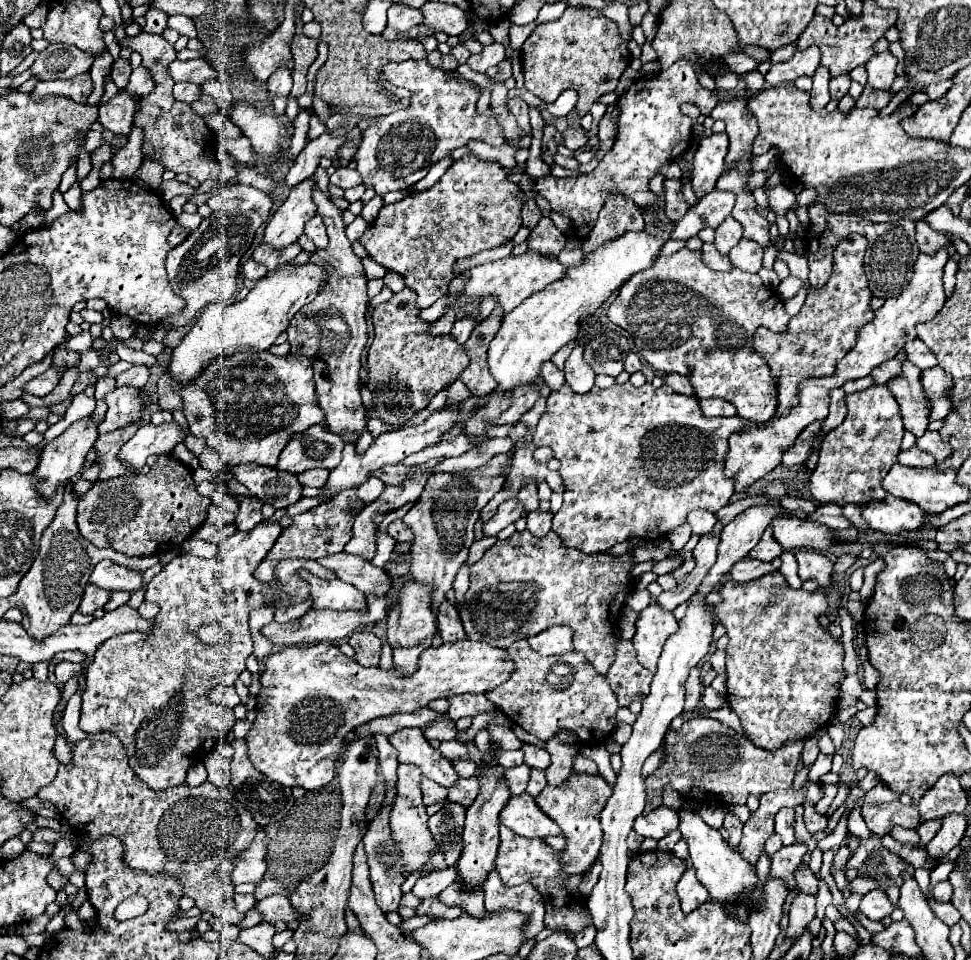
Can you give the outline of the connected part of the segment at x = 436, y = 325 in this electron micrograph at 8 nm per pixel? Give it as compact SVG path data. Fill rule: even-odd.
M440 318L440 320L436 320L436 322L430 324L428 334L450 334L454 322L456 322L456 320L444 320L444 318Z

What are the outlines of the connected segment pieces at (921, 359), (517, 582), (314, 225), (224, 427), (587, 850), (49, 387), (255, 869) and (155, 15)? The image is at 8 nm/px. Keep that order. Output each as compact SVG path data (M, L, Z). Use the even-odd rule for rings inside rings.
M918 338L912 340L912 342L908 342L908 344L904 346L904 350L906 350L908 360L910 360L912 364L916 364L918 368L922 368L922 370L924 370L924 368L932 368L932 366L938 364L934 352L932 352L924 342L920 342Z
M528 530L514 532L510 538L498 540L476 564L470 566L470 588L464 602L458 606L458 614L464 630L468 632L468 640L482 640L496 648L508 648L508 644L534 636L554 624L570 626L574 630L574 650L584 652L586 660L598 672L608 672L608 664L612 664L614 656L612 644L618 640L614 616L620 614L630 590L630 566L632 554L624 554L620 558L606 552L590 556L564 546L556 532L548 532L544 538L532 536Z
M318 214L308 220L308 224L304 228L304 234L316 244L316 248L324 248L328 244L328 234L326 234L324 222L322 222L322 218Z
M260 352L224 356L212 362L200 374L200 380L180 388L180 396L192 434L202 434L216 452L218 438L224 438L224 464L256 462L274 468L292 434L324 422L324 412L320 412L314 400L312 364L296 354L274 356Z
M572 772L560 786L546 786L538 796L536 804L544 814L548 814L566 836L568 844L562 850L562 864L568 874L588 872L590 864L598 858L602 836L600 836L600 808L612 796L612 786L602 776L592 776L586 772Z
M48 370L46 374L36 376L34 380L30 380L24 386L24 390L34 394L34 396L46 396L46 394L50 394L56 388L56 384L58 384L58 374L54 370Z
M262 830L252 840L250 848L246 848L246 852L242 852L236 858L234 864L236 864L232 872L234 884L242 884L242 882L258 884L262 880L262 874L266 872L266 836Z
M148 10L144 18L146 18L144 32L160 34L160 32L166 28L166 12L160 12L160 10Z

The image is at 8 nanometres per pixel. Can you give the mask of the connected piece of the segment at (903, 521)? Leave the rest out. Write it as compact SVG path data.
M892 494L882 500L864 502L860 504L860 510L870 528L886 534L900 534L904 530L916 530L924 526L924 512L920 512L916 504Z

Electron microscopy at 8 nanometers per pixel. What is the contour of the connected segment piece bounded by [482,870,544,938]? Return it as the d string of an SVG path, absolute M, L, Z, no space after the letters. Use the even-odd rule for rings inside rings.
M492 870L482 890L486 896L486 910L490 914L496 914L500 910L514 910L526 916L522 928L522 934L526 938L536 938L536 934L544 930L544 902L532 884L506 886L500 880L498 872Z

